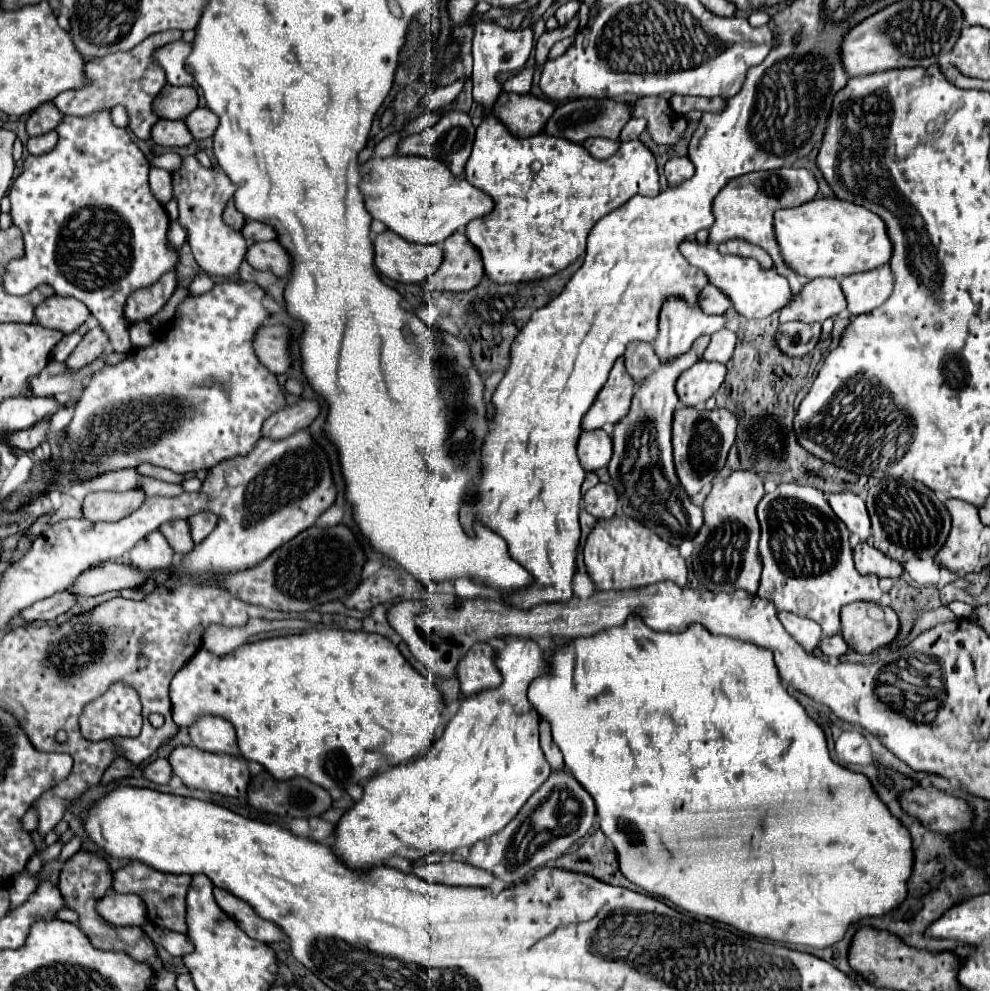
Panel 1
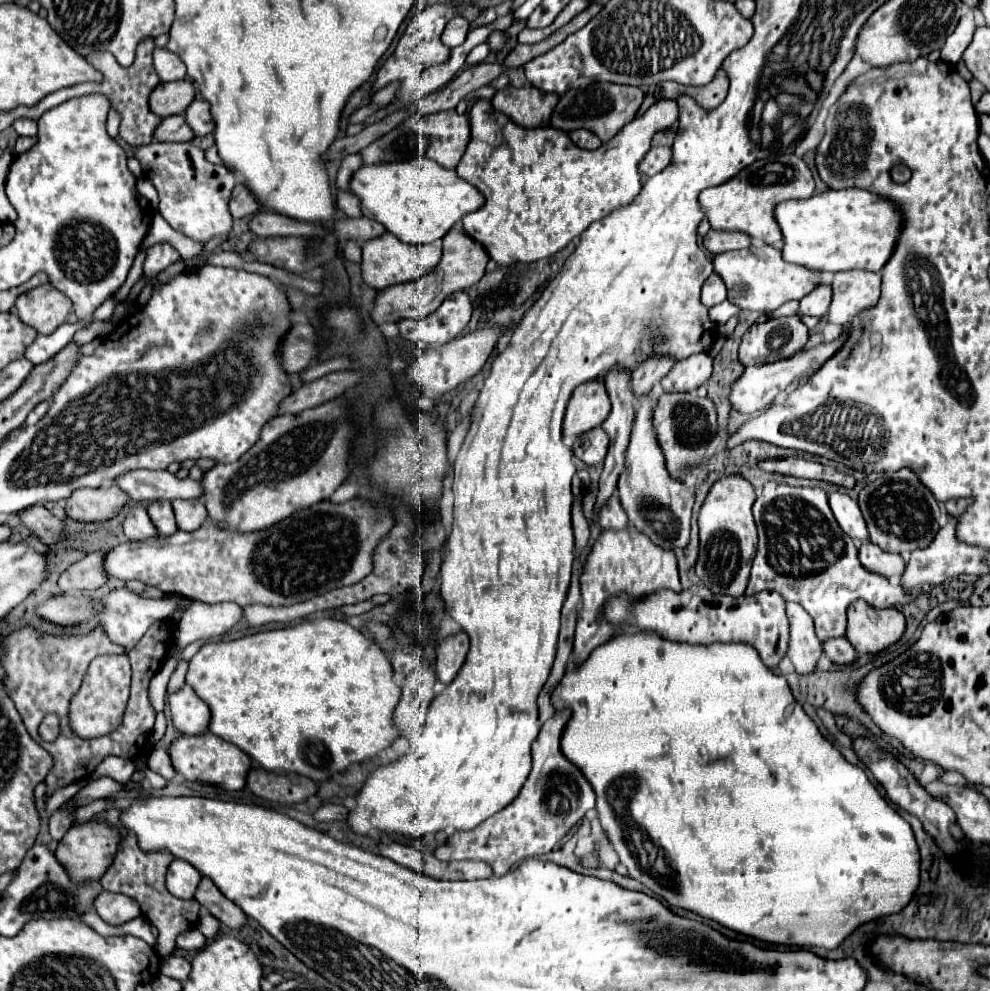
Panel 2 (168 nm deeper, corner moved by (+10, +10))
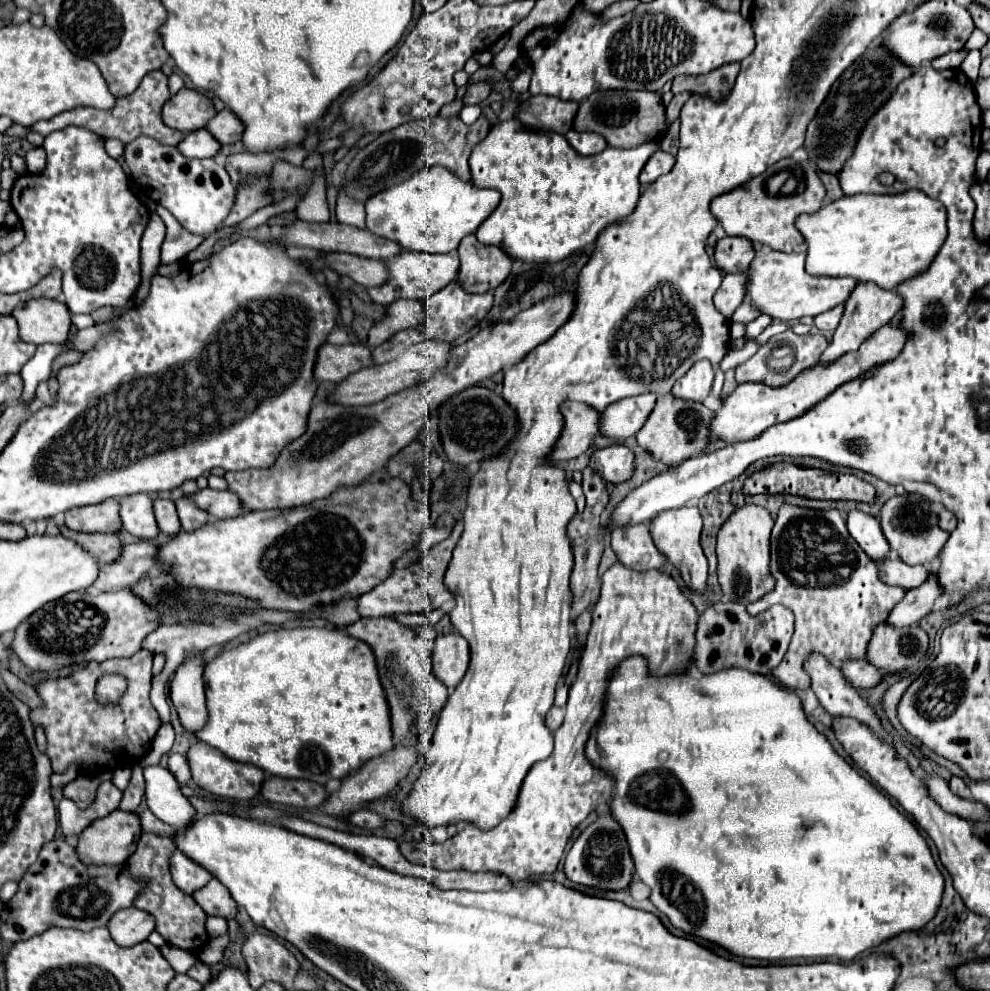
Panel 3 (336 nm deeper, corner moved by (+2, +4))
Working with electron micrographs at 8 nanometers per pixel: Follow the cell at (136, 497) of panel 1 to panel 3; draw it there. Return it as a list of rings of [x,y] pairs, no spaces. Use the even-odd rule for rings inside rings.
[[[103,501],[99,505],[75,507],[65,513],[65,525],[81,533],[119,533],[119,501]]]

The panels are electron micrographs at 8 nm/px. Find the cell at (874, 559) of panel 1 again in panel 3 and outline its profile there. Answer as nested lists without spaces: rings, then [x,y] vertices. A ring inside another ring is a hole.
[[[889,555],[883,561],[879,561],[879,577],[887,585],[913,589],[919,587],[929,577],[929,569],[923,565],[907,565],[899,557]]]

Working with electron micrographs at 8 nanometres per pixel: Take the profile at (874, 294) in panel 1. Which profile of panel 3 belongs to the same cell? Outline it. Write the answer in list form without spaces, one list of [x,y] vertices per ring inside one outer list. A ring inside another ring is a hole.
[[[859,283],[859,285],[855,285],[855,289],[851,291],[851,297],[845,301],[845,311],[843,311],[841,323],[835,329],[835,335],[833,335],[831,343],[827,345],[827,349],[821,355],[821,363],[835,361],[837,357],[841,357],[845,353],[855,351],[875,329],[887,325],[897,315],[901,305],[903,305],[903,299],[895,291],[879,289],[879,285],[875,285],[875,283]]]

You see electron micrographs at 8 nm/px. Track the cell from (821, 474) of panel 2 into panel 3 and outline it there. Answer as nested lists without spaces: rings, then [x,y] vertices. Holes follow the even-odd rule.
[[[775,463],[769,465],[761,471],[755,471],[743,487],[745,493],[749,495],[757,495],[757,493],[795,493],[801,497],[809,497],[809,499],[849,499],[849,501],[863,501],[863,503],[871,503],[875,497],[875,489],[873,485],[869,485],[867,481],[855,477],[855,475],[847,475],[847,473],[825,473],[821,469],[805,469],[805,467],[797,467],[797,465],[785,465],[785,463]]]

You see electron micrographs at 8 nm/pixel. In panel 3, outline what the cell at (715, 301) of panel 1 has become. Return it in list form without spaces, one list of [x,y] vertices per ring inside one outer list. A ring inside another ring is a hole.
[[[731,273],[731,275],[723,277],[723,283],[717,289],[717,293],[713,297],[713,303],[715,303],[715,309],[719,313],[723,313],[727,319],[743,303],[745,283],[747,283],[747,275],[745,273],[741,273],[741,275],[733,275]]]

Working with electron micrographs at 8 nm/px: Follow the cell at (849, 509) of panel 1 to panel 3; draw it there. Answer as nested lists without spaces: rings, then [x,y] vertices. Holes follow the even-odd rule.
[[[851,509],[847,513],[847,529],[849,529],[851,537],[861,545],[861,549],[873,561],[881,561],[887,555],[889,543],[883,537],[879,521],[873,515],[863,513],[859,509]]]

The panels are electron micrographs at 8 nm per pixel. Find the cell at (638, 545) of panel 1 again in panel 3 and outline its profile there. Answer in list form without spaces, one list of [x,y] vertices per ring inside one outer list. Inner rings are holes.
[[[621,561],[611,565],[603,577],[601,577],[601,595],[593,609],[593,623],[591,631],[587,635],[587,643],[579,661],[579,673],[569,689],[567,699],[567,713],[563,725],[555,731],[555,749],[545,759],[535,763],[521,787],[519,801],[515,805],[515,811],[507,819],[503,819],[497,827],[489,831],[481,831],[475,825],[465,825],[463,831],[459,831],[455,837],[447,839],[445,843],[401,843],[401,853],[413,861],[423,863],[427,867],[437,867],[443,871],[449,869],[465,869],[465,871],[493,871],[507,875],[511,881],[521,881],[527,877],[537,875],[551,875],[565,851],[565,845],[573,833],[573,829],[589,817],[591,811],[597,809],[597,805],[607,803],[613,793],[613,781],[603,771],[595,769],[583,755],[585,741],[589,737],[589,731],[595,727],[595,723],[601,717],[601,701],[607,687],[609,671],[621,663],[629,655],[643,655],[649,661],[649,669],[655,675],[665,673],[683,673],[685,663],[691,661],[691,651],[695,645],[695,627],[697,627],[697,609],[685,597],[681,585],[665,571],[661,569],[647,569],[647,571],[635,571],[627,569]]]

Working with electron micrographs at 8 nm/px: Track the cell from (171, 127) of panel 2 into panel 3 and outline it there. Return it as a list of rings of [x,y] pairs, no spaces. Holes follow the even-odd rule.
[[[197,129],[195,133],[187,133],[183,141],[177,145],[177,149],[185,157],[195,157],[195,159],[205,159],[205,157],[215,157],[219,151],[219,141],[207,131],[207,129]]]

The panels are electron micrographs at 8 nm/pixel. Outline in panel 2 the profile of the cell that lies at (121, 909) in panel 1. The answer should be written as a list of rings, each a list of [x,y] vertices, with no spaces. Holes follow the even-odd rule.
[[[101,891],[101,895],[95,899],[95,911],[109,925],[123,925],[135,917],[141,917],[141,909],[135,899],[109,891]]]

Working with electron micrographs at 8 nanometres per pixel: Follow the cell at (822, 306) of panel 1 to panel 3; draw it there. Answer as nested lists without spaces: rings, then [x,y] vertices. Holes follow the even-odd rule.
[[[837,305],[835,309],[829,309],[827,313],[815,315],[815,327],[821,331],[835,331],[835,327],[839,325],[841,313],[843,313],[843,305]]]

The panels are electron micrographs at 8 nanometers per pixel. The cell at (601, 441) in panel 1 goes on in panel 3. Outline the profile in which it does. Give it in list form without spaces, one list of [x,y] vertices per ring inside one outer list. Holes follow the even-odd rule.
[[[609,445],[605,449],[597,449],[591,455],[589,467],[599,473],[603,481],[621,483],[633,473],[633,453],[625,445]]]

